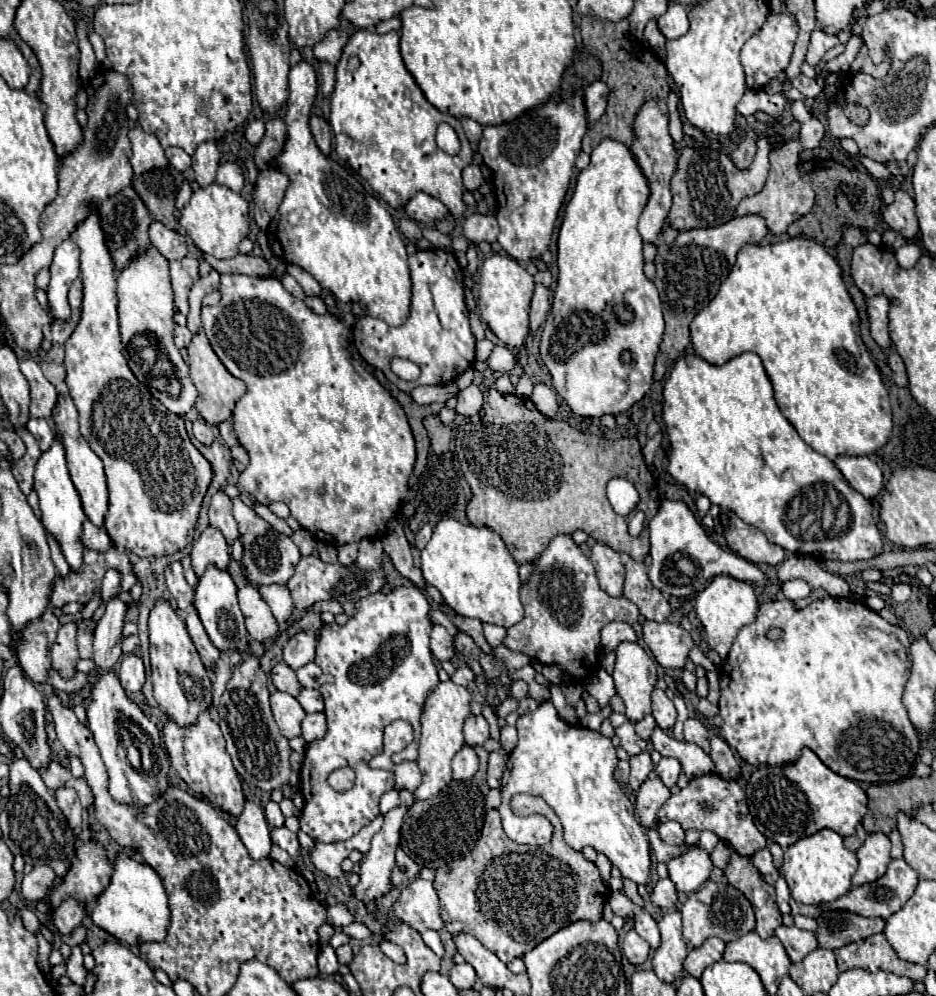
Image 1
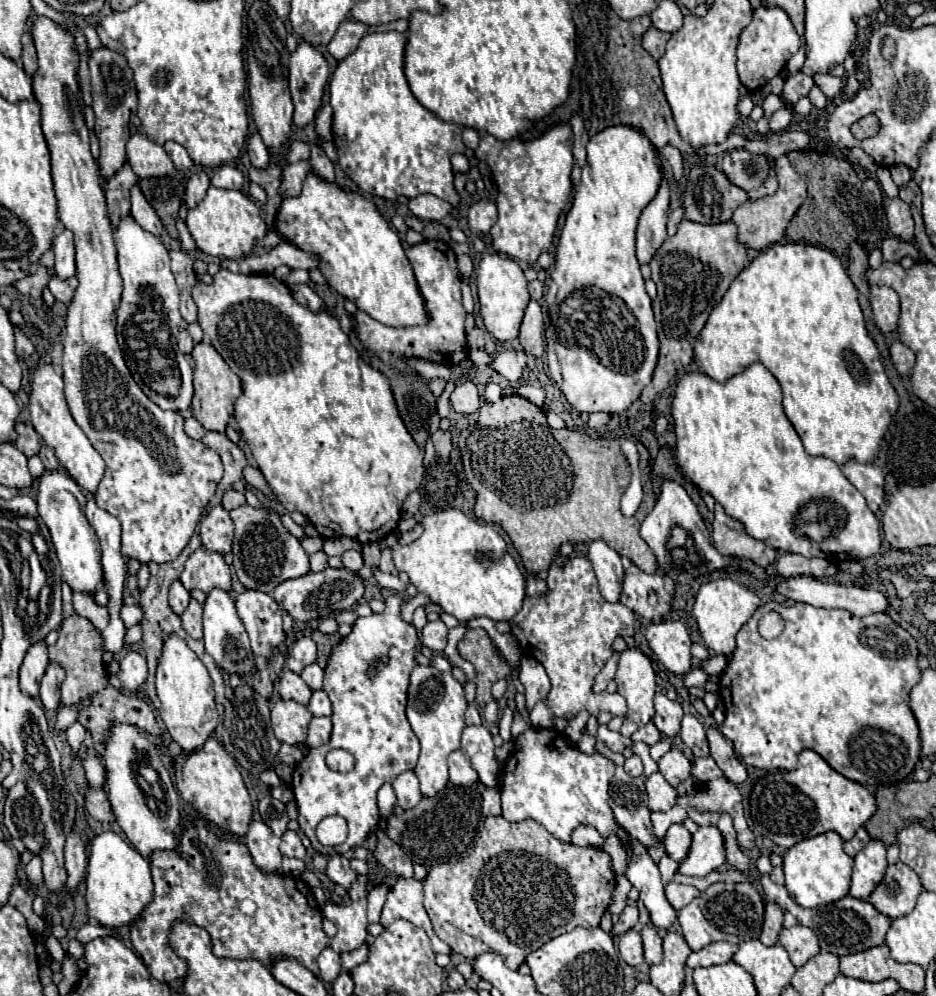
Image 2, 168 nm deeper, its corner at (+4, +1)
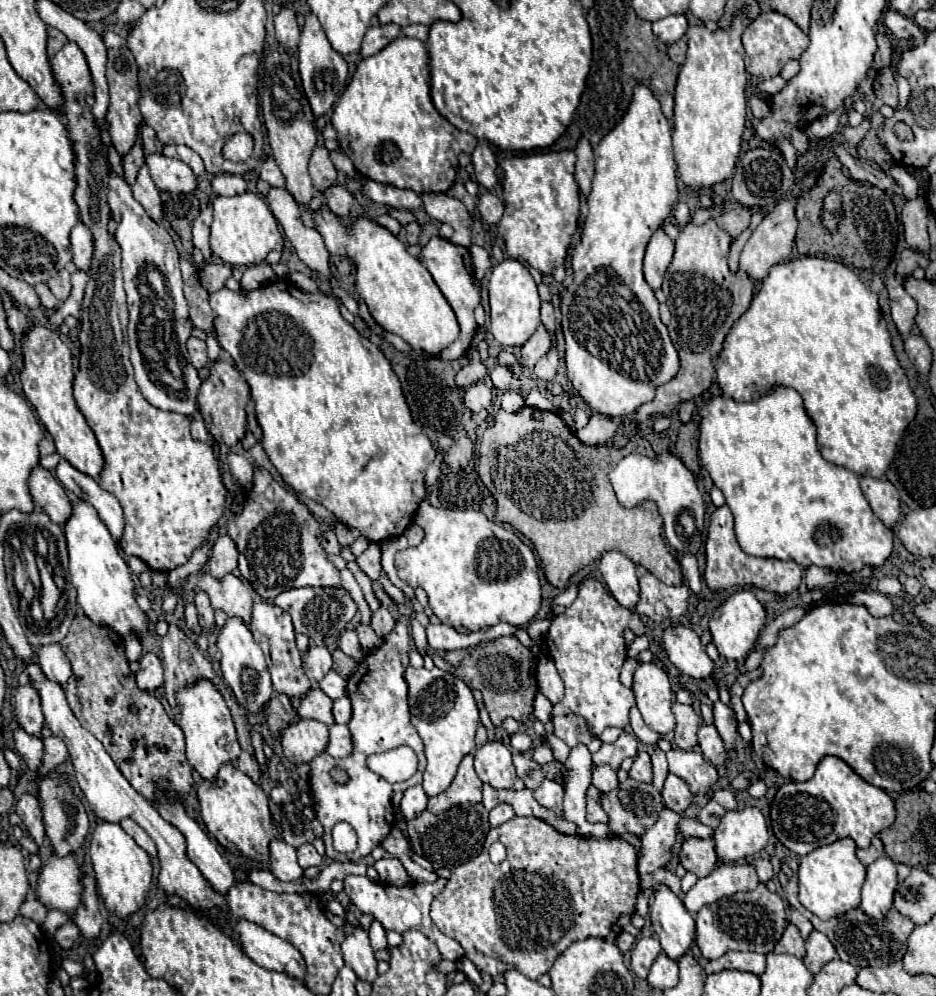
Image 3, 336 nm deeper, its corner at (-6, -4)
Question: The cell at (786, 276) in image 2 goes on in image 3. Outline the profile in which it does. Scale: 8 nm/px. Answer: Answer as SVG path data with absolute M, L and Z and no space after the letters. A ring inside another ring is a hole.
M802 256L798 260L792 262L782 262L772 266L770 274L764 278L764 282L760 284L758 294L754 296L750 308L746 310L746 314L734 324L734 328L730 330L726 342L724 342L724 350L720 352L720 356L714 360L716 366L716 374L718 374L718 384L724 392L724 396L736 400L736 402L754 402L756 398L772 392L776 386L788 386L794 388L802 398L804 398L804 406L808 416L814 420L816 430L818 430L818 448L822 452L822 456L838 466L844 466L860 476L868 474L872 478L884 478L886 470L890 468L890 462L894 460L896 454L896 446L904 434L904 430L908 428L908 424L916 418L916 396L908 384L908 378L900 366L900 362L896 360L894 348L892 348L892 338L888 328L882 322L882 314L880 314L880 306L878 306L878 294L874 294L850 268L846 268L844 264L836 262L836 260L828 260L828 258L816 258L816 256Z

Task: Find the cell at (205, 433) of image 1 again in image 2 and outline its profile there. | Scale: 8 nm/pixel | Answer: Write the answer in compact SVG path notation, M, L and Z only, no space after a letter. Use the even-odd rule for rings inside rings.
M188 417L188 419L186 419L186 433L188 433L192 439L202 439L204 433L206 433L206 429L204 429L194 417Z

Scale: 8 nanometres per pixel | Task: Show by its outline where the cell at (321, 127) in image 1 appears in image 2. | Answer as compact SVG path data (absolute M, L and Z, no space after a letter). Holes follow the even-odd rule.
M318 141L314 143L314 147L312 147L312 151L310 151L310 165L312 165L312 169L314 169L320 177L324 177L326 181L334 181L334 165L332 165L332 161L326 157L326 153L324 153L324 149L320 147Z

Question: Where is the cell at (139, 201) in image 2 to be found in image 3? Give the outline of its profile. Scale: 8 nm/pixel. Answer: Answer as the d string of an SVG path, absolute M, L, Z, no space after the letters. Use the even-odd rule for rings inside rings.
M144 164L138 170L138 178L136 184L132 186L134 198L144 206L144 210L150 214L152 220L160 220L162 216L162 202L160 202L160 190L154 186L150 174L148 174L148 166Z

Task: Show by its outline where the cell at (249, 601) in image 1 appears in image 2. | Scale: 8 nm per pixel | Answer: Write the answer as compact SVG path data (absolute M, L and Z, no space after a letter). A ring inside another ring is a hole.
M246 589L236 595L236 609L250 635L252 651L264 659L270 659L278 643L286 639L280 605L268 593Z

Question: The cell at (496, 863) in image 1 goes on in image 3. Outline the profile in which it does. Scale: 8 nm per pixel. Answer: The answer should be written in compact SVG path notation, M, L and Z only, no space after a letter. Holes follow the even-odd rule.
M516 816L486 834L484 848L474 860L452 870L446 888L432 902L430 918L444 934L462 944L466 958L474 962L480 972L498 976L516 968L526 978L538 980L542 974L550 972L552 962L556 962L570 944L584 938L606 938L622 914L634 914L640 892L636 864L638 850L616 836L604 840L566 836L536 816ZM496 840L508 848L508 856L500 864L492 864L488 858L488 846Z

